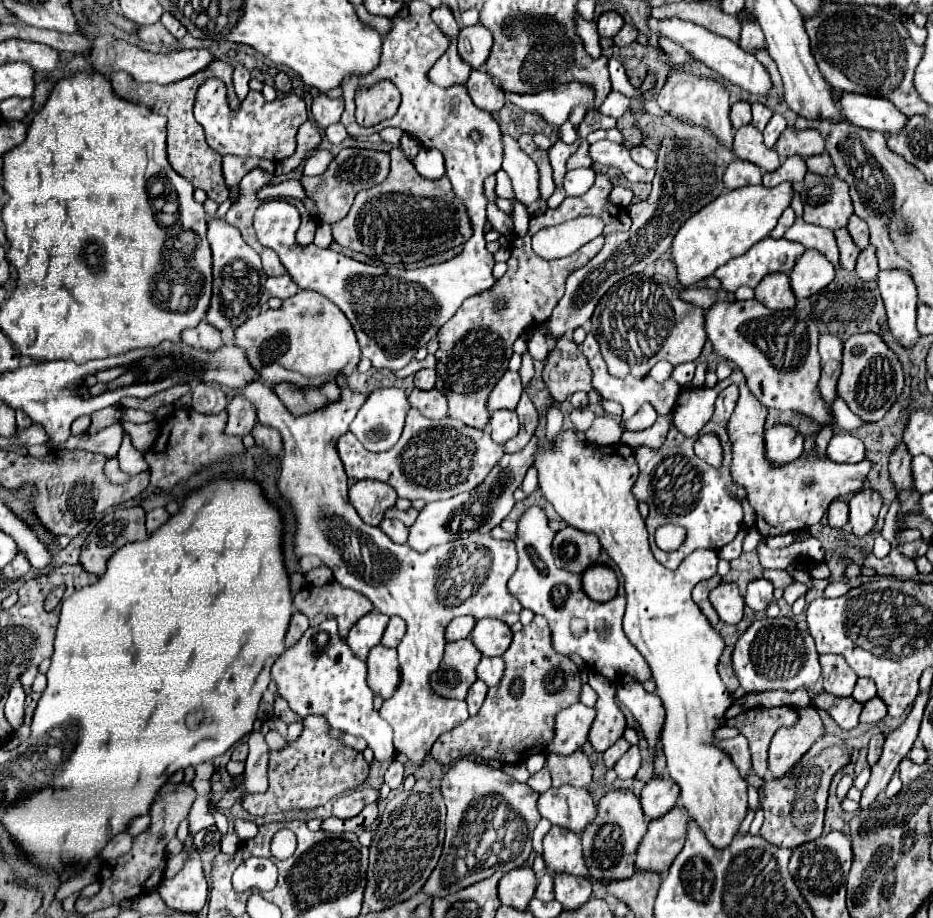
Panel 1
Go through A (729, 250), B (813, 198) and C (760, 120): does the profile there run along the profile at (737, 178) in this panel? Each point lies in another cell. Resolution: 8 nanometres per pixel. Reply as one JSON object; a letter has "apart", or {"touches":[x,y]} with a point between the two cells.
{"A":{"touches":[742,187]},"B":"apart","C":"apart"}

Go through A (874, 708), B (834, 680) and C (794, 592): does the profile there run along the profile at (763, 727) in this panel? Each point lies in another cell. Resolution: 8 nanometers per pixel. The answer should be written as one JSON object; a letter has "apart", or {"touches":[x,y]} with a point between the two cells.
{"A":"apart","B":"apart","C":"apart"}

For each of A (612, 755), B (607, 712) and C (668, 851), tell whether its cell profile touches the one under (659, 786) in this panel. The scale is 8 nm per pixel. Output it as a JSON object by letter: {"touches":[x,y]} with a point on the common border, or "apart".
{"A":"apart","B":"apart","C":{"touches":[663,815]}}

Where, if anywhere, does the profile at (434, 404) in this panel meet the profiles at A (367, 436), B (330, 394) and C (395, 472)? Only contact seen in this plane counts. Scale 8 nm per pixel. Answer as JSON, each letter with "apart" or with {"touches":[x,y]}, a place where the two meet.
{"A":{"touches":[408,400]},"B":"apart","C":{"touches":[425,415]}}

